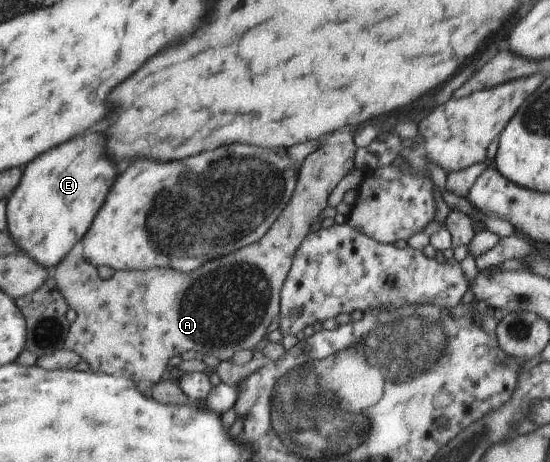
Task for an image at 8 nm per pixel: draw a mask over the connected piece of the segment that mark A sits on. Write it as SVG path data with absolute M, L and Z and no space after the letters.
M332 132L324 136L320 148L304 160L299 169L298 180L290 200L268 228L266 234L252 244L226 254L224 258L212 260L202 270L194 274L184 274L176 270L146 270L146 272L115 271L110 280L100 280L98 269L82 256L82 244L78 242L70 252L55 266L54 276L60 296L75 310L77 317L71 323L65 339L64 350L76 350L88 364L92 372L122 372L132 378L140 390L148 390L154 382L162 378L170 358L187 350L212 355L220 360L217 374L228 386L238 385L248 374L238 370L230 363L230 358L240 350L252 350L258 356L258 344L267 333L270 323L279 316L279 294L291 268L294 254L300 243L310 233L312 223L316 221L326 206L328 196L344 176L355 169L354 136L350 132Z

